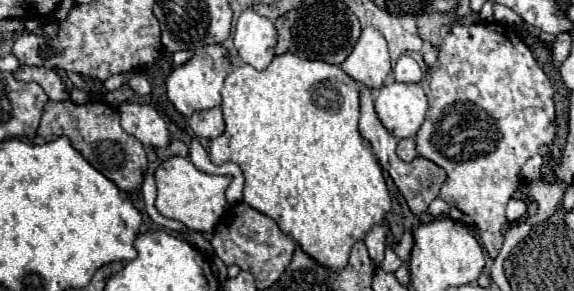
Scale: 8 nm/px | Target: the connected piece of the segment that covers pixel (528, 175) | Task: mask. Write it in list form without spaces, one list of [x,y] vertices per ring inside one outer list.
[[[539,154],[529,158],[521,170],[523,180],[526,182],[539,180],[541,177],[541,167],[543,162],[543,157]]]

